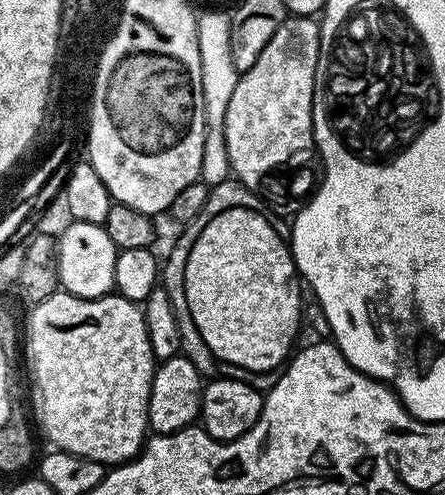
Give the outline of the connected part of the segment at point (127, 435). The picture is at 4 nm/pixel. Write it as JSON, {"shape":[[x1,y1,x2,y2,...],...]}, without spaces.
{"shape":[[56,292,43,302,34,303,30,307,31,315,27,318,27,370,31,373,31,410,30,413,39,417,39,426,45,437,51,441,52,447,73,452,77,456,85,456,89,460,102,462,110,468,121,462,130,462,139,455,149,437,149,396,151,381,155,375,157,359,149,348,149,332,143,319,142,309,127,298,108,296,106,298,78,298,66,292]]}

